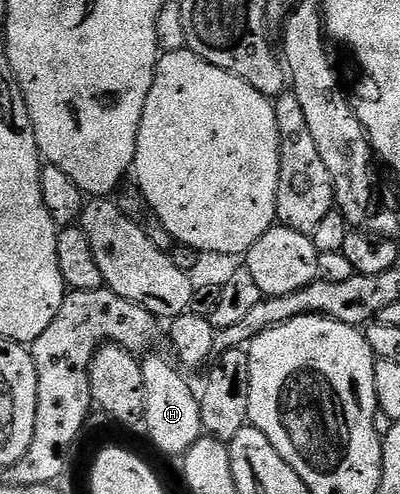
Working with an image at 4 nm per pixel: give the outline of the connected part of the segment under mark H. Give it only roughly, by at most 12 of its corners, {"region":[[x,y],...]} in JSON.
{"region":[[147,355],[144,425],[181,458],[204,435],[198,396],[173,363]]}

